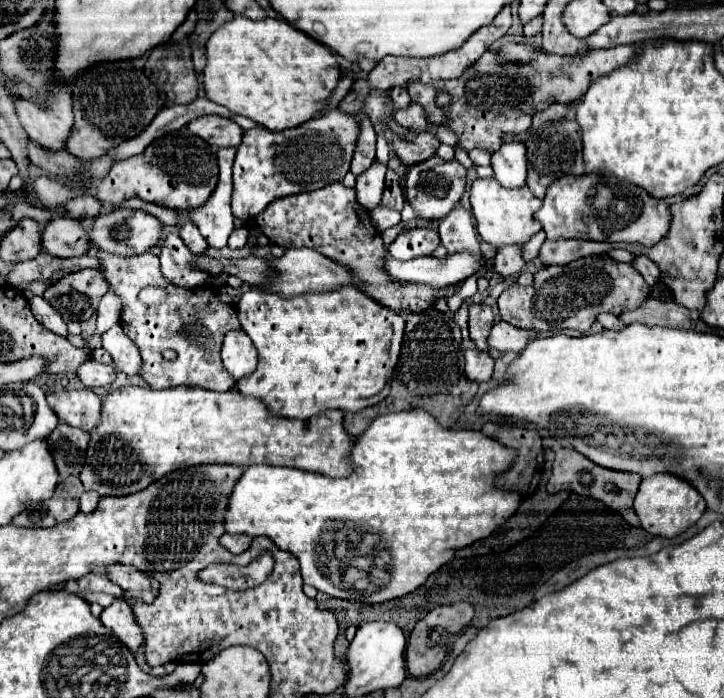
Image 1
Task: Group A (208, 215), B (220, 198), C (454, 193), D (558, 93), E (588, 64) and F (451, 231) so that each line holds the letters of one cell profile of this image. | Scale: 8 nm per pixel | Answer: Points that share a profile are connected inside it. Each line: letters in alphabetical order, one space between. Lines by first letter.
A B
C
D E
F

